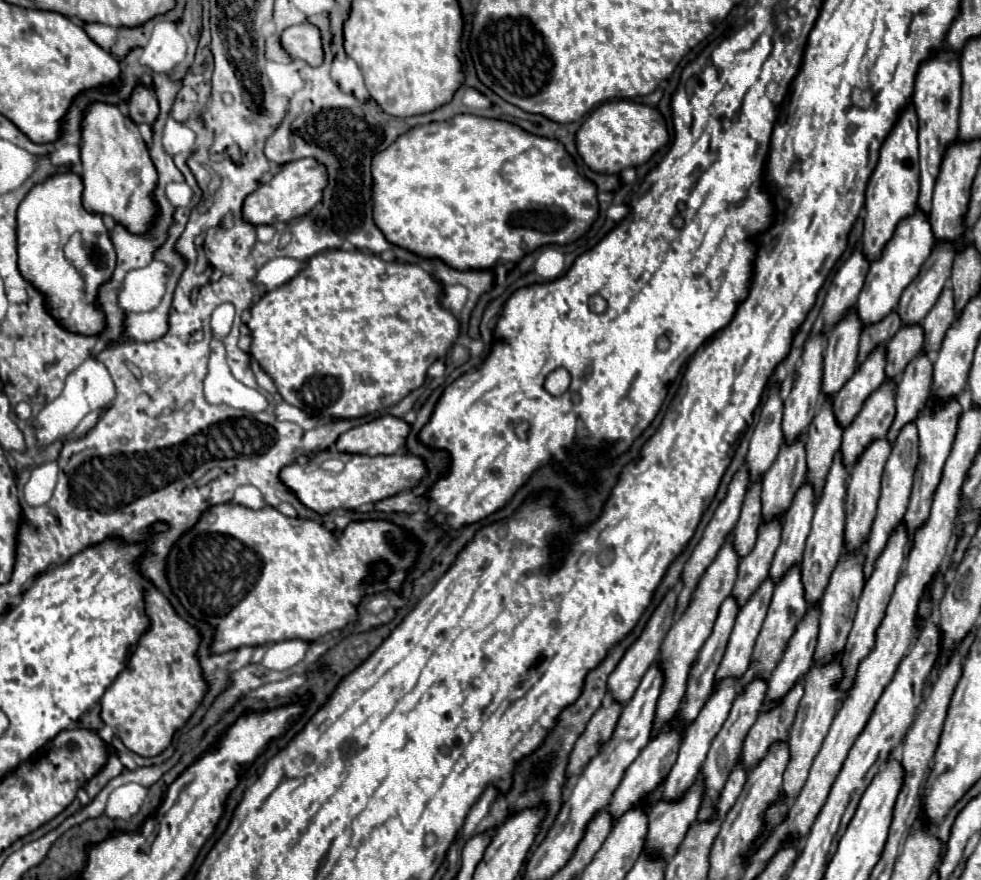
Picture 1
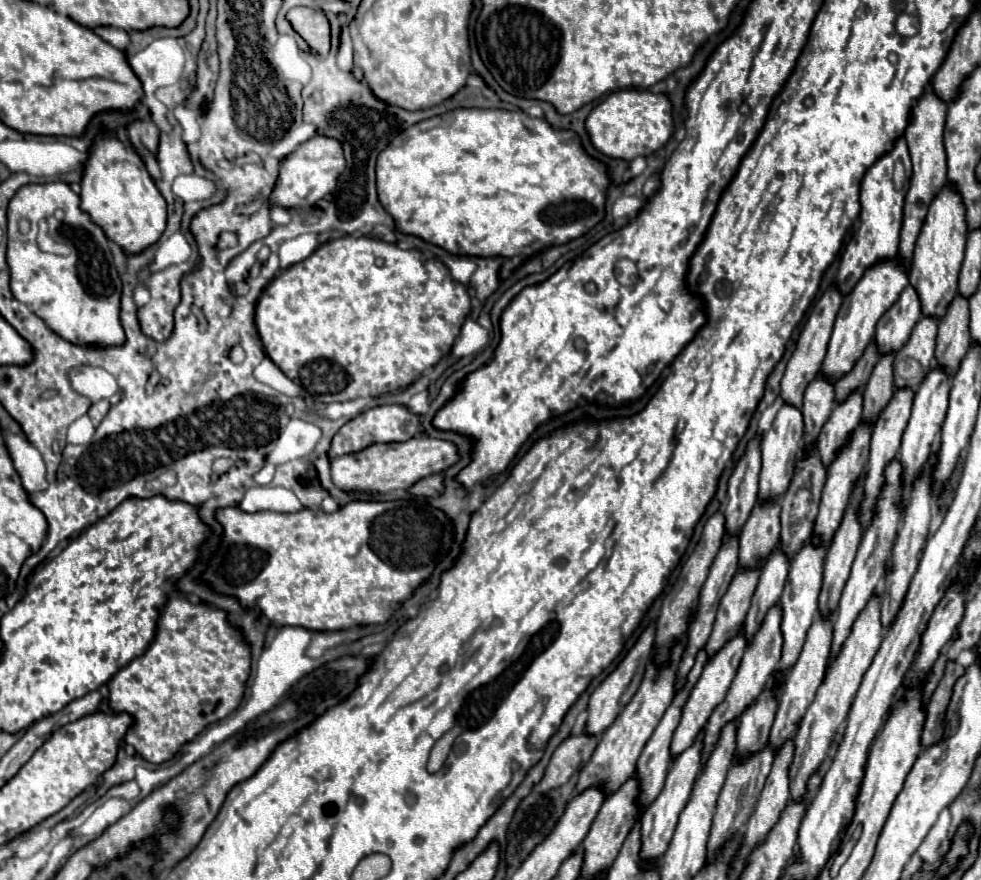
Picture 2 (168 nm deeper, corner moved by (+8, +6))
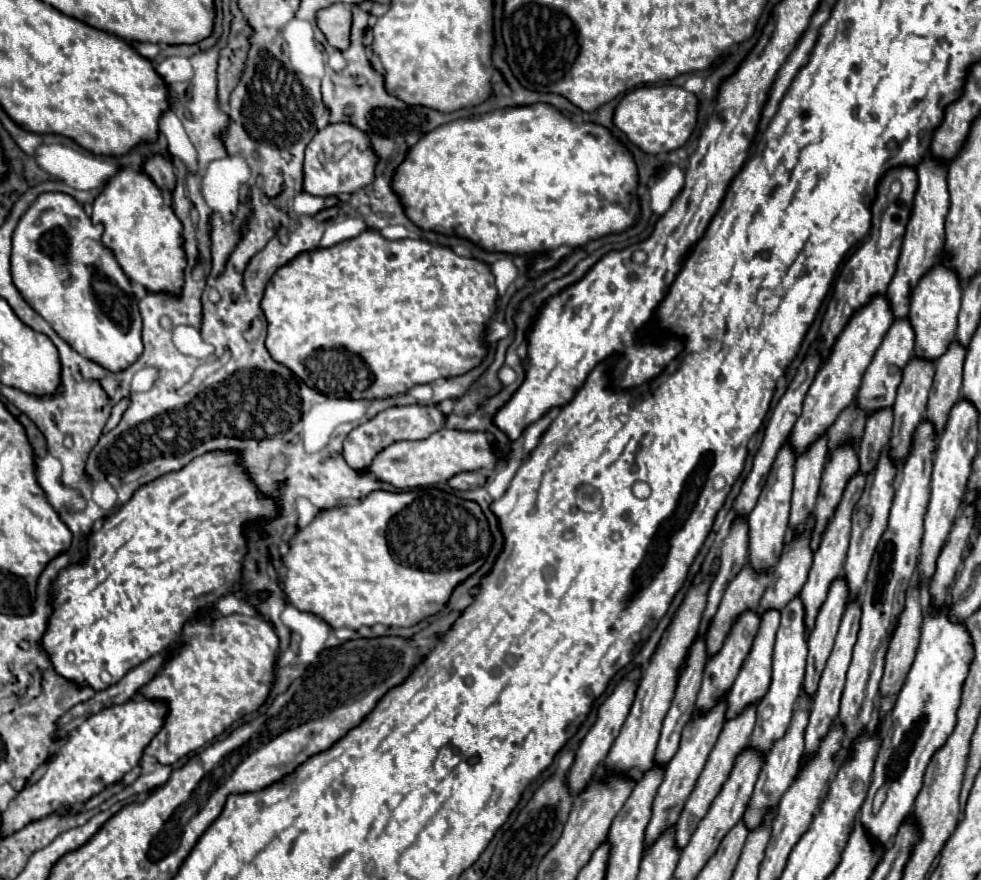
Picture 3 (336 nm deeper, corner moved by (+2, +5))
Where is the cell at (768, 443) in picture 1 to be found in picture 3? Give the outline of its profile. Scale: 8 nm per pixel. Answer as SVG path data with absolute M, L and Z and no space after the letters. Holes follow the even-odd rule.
M737 516L729 528L727 538L723 540L723 546L721 546L721 570L717 572L717 578L713 580L713 586L709 590L707 608L703 612L699 634L703 634L707 630L711 618L717 612L717 606L721 602L721 594L725 592L727 582L747 562L747 554L749 554L749 524L743 516Z

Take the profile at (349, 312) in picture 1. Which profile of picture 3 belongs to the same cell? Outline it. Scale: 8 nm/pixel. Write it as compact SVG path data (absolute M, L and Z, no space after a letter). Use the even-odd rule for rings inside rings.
M365 230L363 234L351 240L345 240L341 244L335 244L331 248L317 248L313 252L299 254L287 266L275 272L275 276L267 284L267 290L261 302L263 314L267 318L267 344L265 346L275 362L289 368L297 378L301 378L309 388L315 388L319 394L325 394L331 398L353 398L353 400L373 400L373 398L383 398L383 396L395 396L399 392L407 392L409 388L417 384L427 384L437 378L459 376L479 366L479 362L485 358L485 352L487 352L481 340L481 334L491 314L495 312L495 298L497 298L495 278L485 262L477 262L473 258L461 258L449 248L437 250L423 240L405 238L405 240L389 242L377 230Z

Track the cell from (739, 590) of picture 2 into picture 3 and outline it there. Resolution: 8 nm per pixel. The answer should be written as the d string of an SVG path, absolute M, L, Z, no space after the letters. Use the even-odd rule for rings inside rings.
M745 610L743 614L739 614L731 626L721 650L717 654L713 654L709 658L709 662L705 664L703 686L697 696L697 710L709 710L713 706L713 702L717 702L733 686L733 678L737 678L737 670L741 668L741 662L745 660L745 654L749 654L749 646L753 644L753 634L757 634L757 618L759 618L757 610Z

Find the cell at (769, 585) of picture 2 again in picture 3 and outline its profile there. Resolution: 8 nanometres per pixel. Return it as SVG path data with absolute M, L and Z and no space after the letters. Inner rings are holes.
M775 608L765 610L761 614L761 624L753 640L753 646L727 696L729 710L725 718L729 718L733 710L741 710L745 702L757 702L757 698L765 696L765 690L769 688L769 678L771 678L773 642L775 642L777 628L779 628L779 610Z

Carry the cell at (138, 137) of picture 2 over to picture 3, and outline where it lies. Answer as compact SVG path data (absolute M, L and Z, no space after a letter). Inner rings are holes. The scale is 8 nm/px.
M153 154L145 158L143 170L153 178L153 182L163 188L163 190L173 190L175 188L175 168L169 156Z

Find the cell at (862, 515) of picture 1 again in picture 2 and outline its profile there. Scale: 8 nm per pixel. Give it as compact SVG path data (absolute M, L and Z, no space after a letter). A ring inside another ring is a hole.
M855 487L851 505L827 549L827 561L823 567L823 589L819 593L819 613L837 611L841 591L849 579L851 563L855 559L859 541L863 535L861 525L857 521L857 507L861 499L863 499L863 489Z

